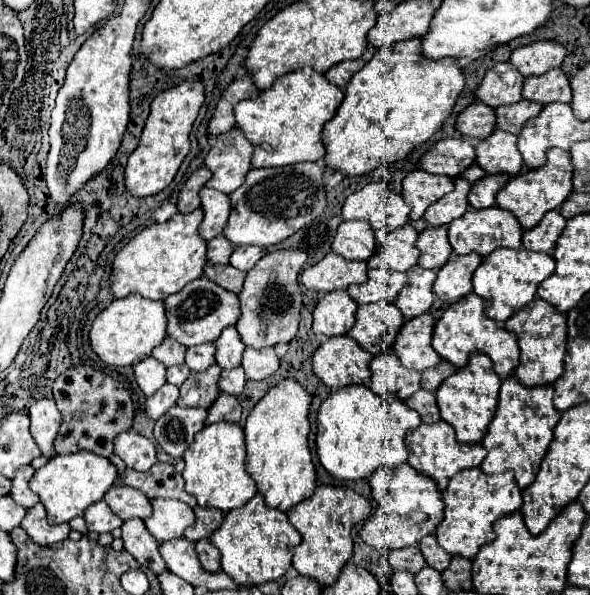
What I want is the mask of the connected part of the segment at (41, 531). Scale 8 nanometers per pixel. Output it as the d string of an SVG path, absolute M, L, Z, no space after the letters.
M35 504L33 508L27 510L21 528L27 532L27 536L39 544L39 546L51 546L55 542L61 542L69 534L69 524L57 524L51 526L45 518L45 508L41 504Z

